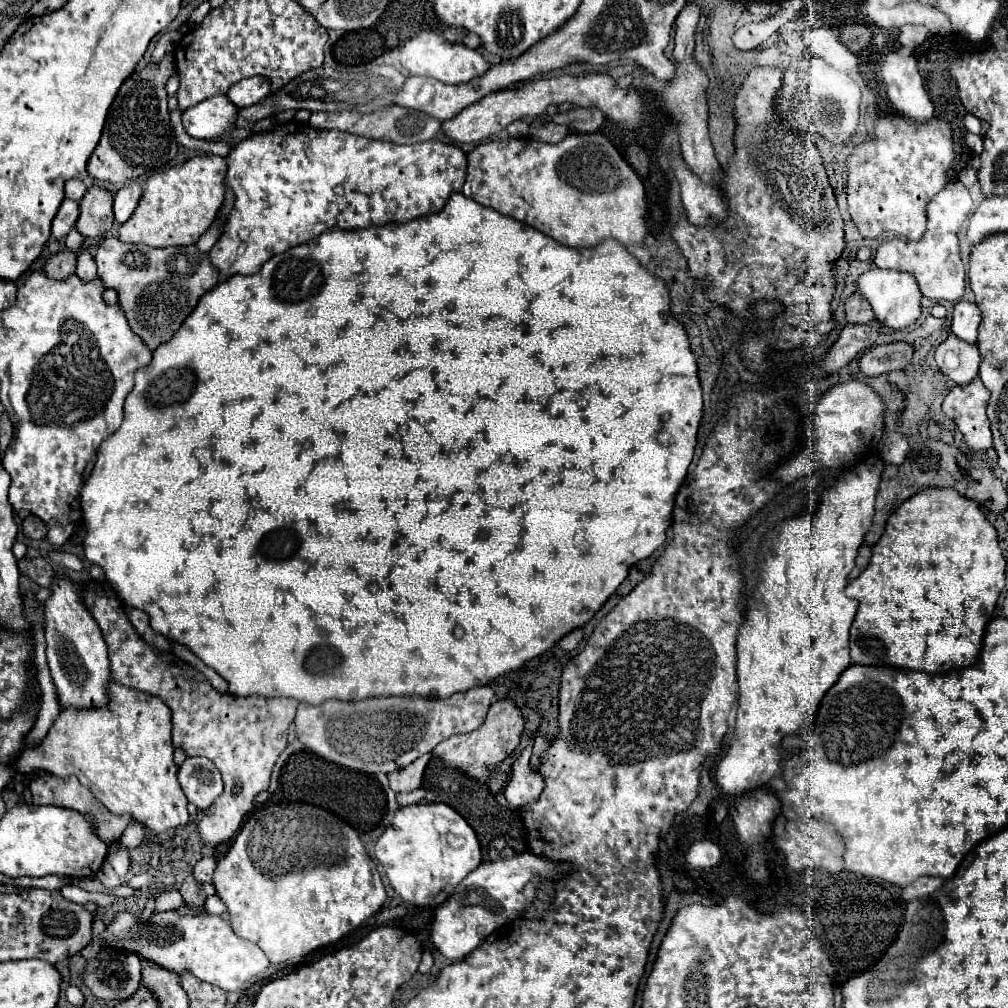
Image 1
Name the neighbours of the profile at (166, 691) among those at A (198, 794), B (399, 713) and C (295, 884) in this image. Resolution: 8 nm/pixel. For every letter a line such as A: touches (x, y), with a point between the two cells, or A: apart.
A: touches (219, 772)
B: touches (295, 714)
C: touches (244, 821)

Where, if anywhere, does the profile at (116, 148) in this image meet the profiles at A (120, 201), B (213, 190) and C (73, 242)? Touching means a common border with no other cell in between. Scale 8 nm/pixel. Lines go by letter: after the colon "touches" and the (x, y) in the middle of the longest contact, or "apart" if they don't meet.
A: touches (130, 179)
B: touches (154, 172)
C: apart

